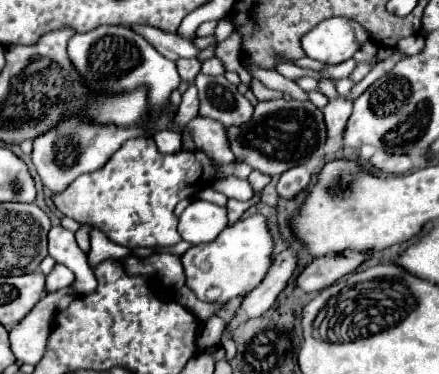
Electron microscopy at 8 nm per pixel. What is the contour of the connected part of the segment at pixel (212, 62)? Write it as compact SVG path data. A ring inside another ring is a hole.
M214 56L214 58L208 58L202 62L202 74L210 74L210 76L218 76L218 74L224 74L224 66L222 62Z

